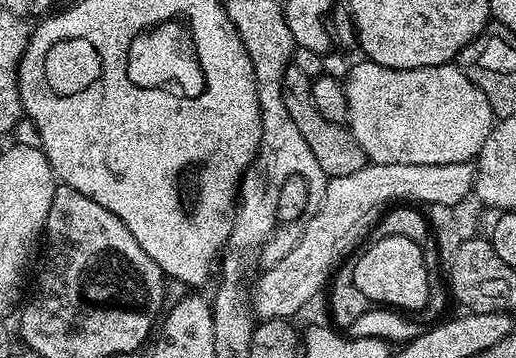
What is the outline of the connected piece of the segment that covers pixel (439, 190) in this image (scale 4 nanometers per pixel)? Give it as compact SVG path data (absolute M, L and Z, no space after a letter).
M369 162L350 175L329 178L326 195L322 203L308 215L303 236L299 236L299 244L279 260L279 264L262 269L261 279L251 288L251 310L258 319L288 318L292 319L321 289L326 289L327 283L334 277L335 267L338 265L337 249L341 241L368 216L372 210L388 207L390 204L420 204L428 208L435 204L447 204L460 207L465 197L473 194L473 181L477 179L477 171L473 162L459 164L379 164Z

